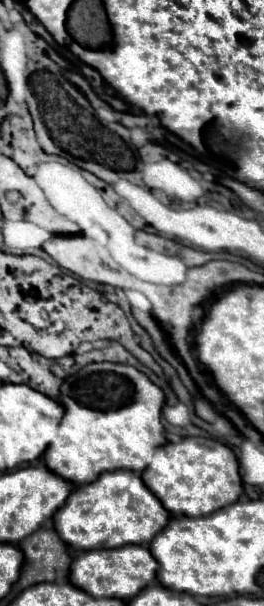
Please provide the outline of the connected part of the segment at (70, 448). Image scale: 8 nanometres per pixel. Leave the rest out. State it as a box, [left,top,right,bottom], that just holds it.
[41,362,167,484]

